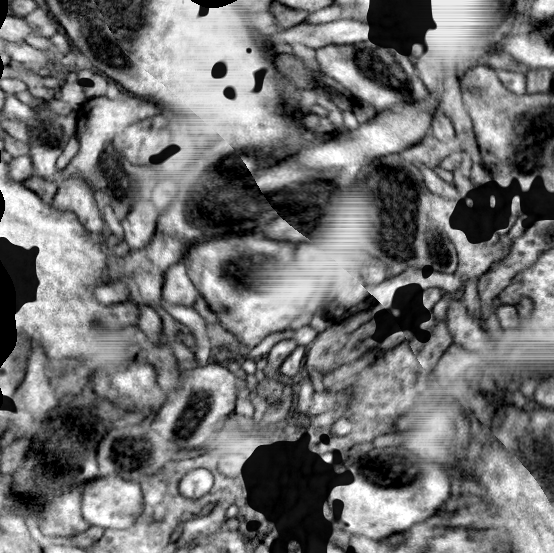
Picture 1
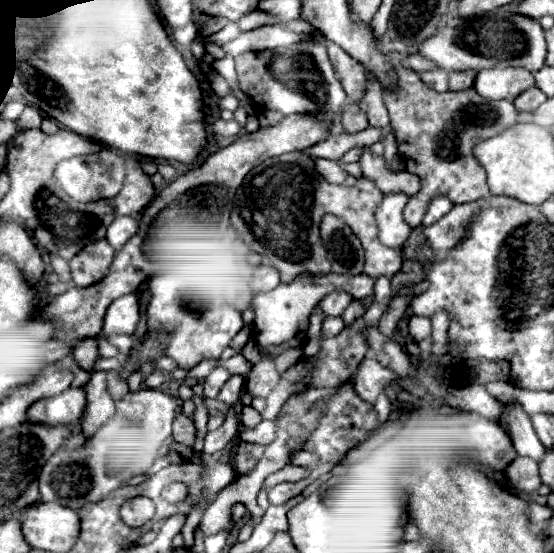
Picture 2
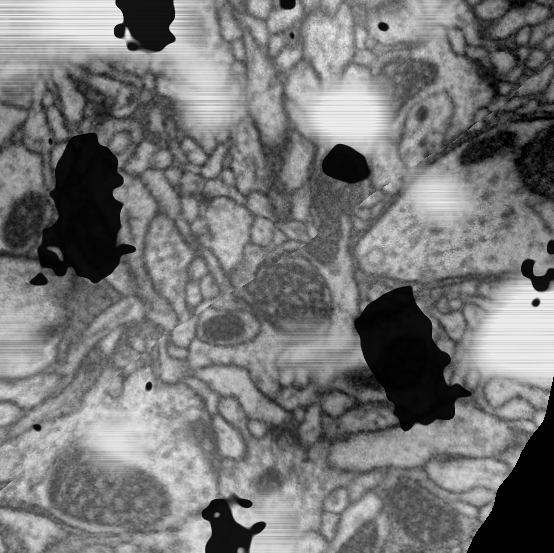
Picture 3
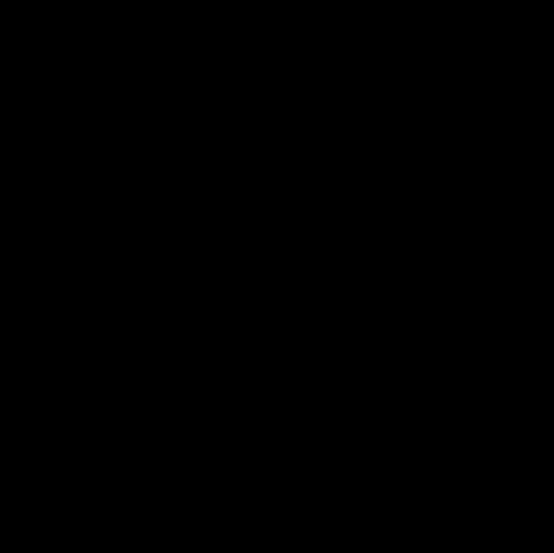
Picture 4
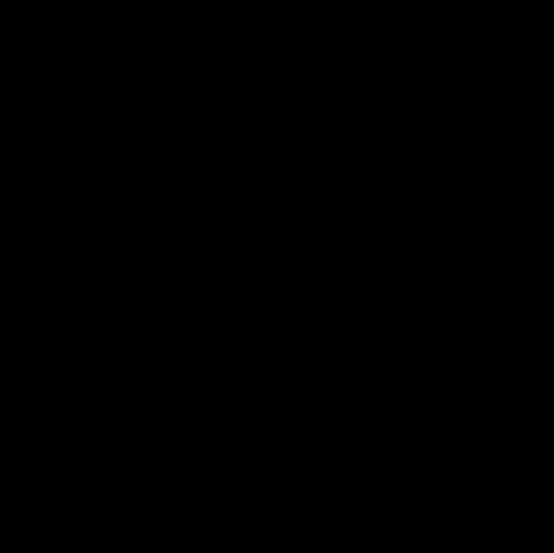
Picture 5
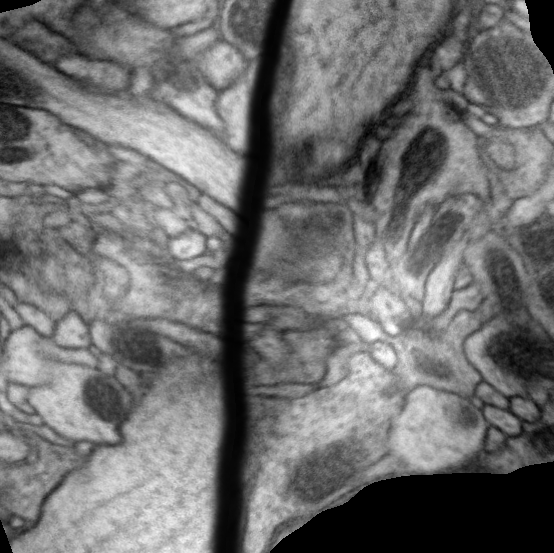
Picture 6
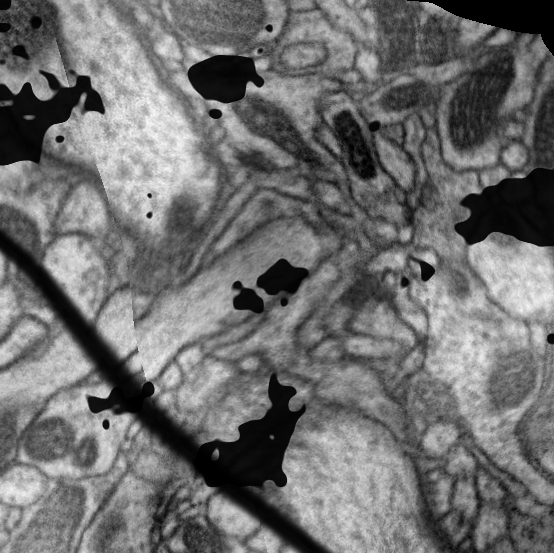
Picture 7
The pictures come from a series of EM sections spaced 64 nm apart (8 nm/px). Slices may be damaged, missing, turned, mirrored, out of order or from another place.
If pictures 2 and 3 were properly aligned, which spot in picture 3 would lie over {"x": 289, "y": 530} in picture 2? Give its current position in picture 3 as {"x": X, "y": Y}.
{"x": 28, "y": 148}

